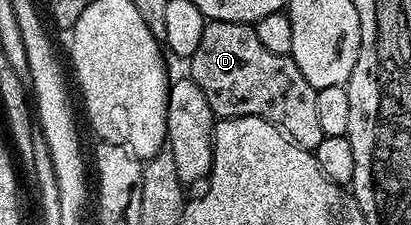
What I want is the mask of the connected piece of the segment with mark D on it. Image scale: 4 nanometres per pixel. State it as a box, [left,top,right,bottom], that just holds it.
[187,21,325,152]

